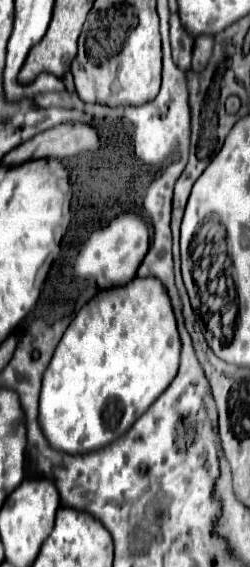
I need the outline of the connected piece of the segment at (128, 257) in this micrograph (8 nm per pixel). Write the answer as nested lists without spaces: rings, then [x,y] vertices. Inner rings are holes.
[[[121,214],[105,228],[95,230],[75,260],[75,274],[81,278],[95,278],[99,288],[113,288],[131,282],[139,264],[149,248],[149,230],[145,222],[135,214]]]

